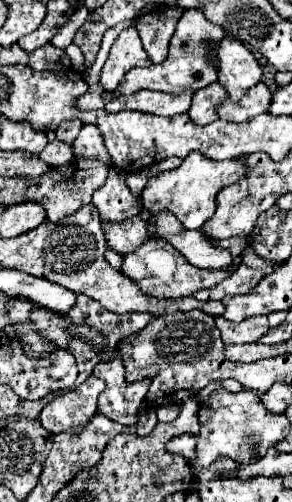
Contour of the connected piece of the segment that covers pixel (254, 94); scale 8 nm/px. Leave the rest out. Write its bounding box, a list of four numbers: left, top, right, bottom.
[216,84,270,122]

